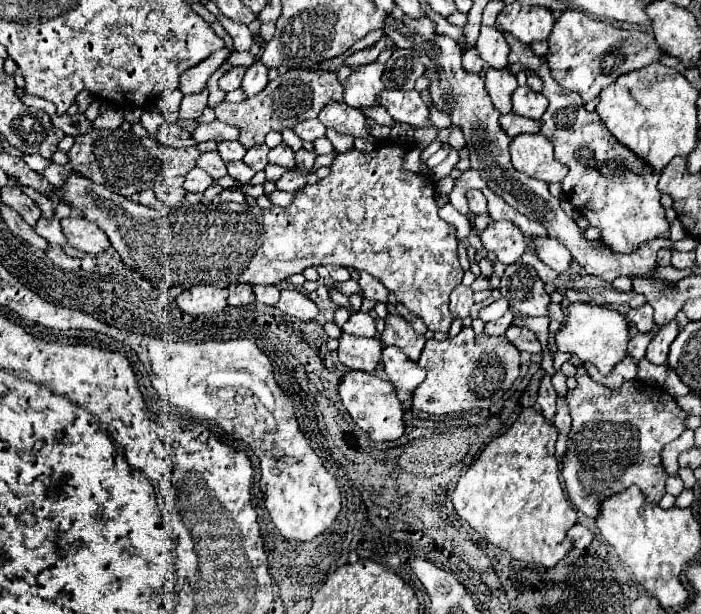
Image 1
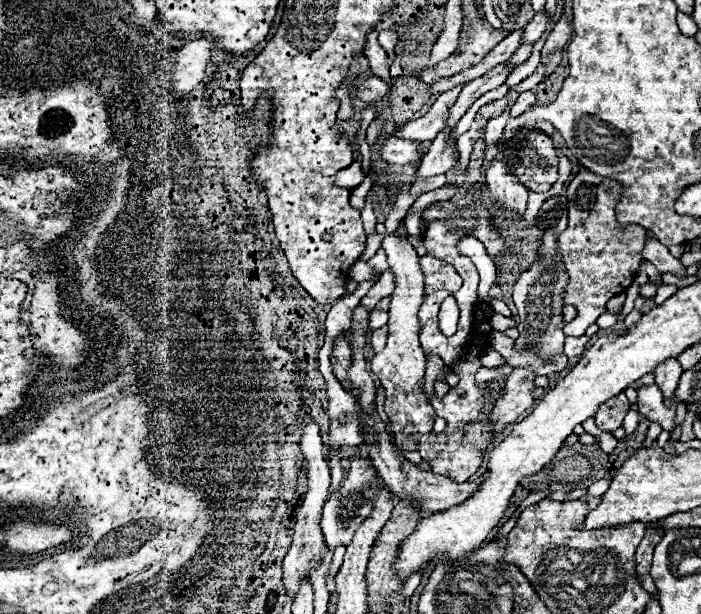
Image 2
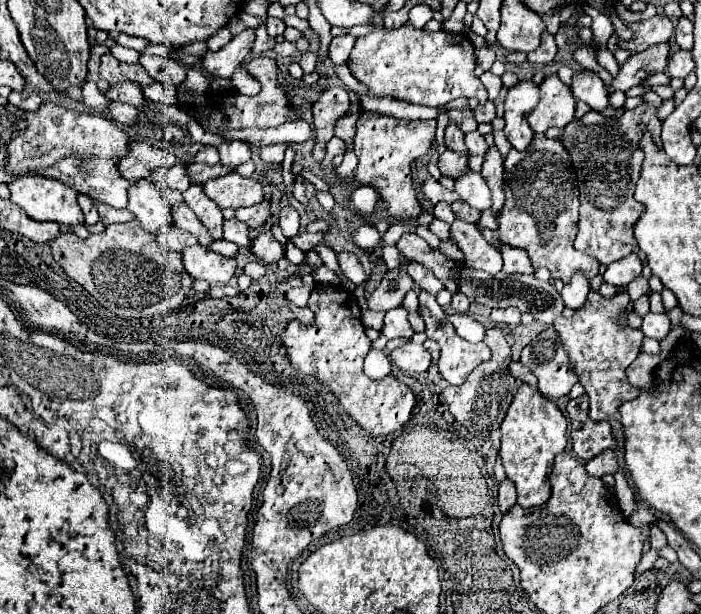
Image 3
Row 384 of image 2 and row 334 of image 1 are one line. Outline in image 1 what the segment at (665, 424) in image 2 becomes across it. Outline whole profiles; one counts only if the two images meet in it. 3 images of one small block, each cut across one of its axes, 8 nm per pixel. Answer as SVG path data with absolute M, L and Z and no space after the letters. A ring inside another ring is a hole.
M644 304L644 306L640 306L640 308L630 308L628 310L628 314L626 314L626 318L628 318L628 322L632 324L632 326L636 326L638 328L638 332L644 332L644 334L652 334L652 336L656 336L656 332L658 332L658 324L654 322L654 318L652 318L652 306L650 304Z

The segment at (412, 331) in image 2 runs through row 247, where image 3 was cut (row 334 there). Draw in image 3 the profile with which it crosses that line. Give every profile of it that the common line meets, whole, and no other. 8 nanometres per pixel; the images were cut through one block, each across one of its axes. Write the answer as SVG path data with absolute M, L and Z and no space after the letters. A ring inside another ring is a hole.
M402 306L386 312L382 334L386 338L410 338L414 334L414 330L408 322L408 312Z

